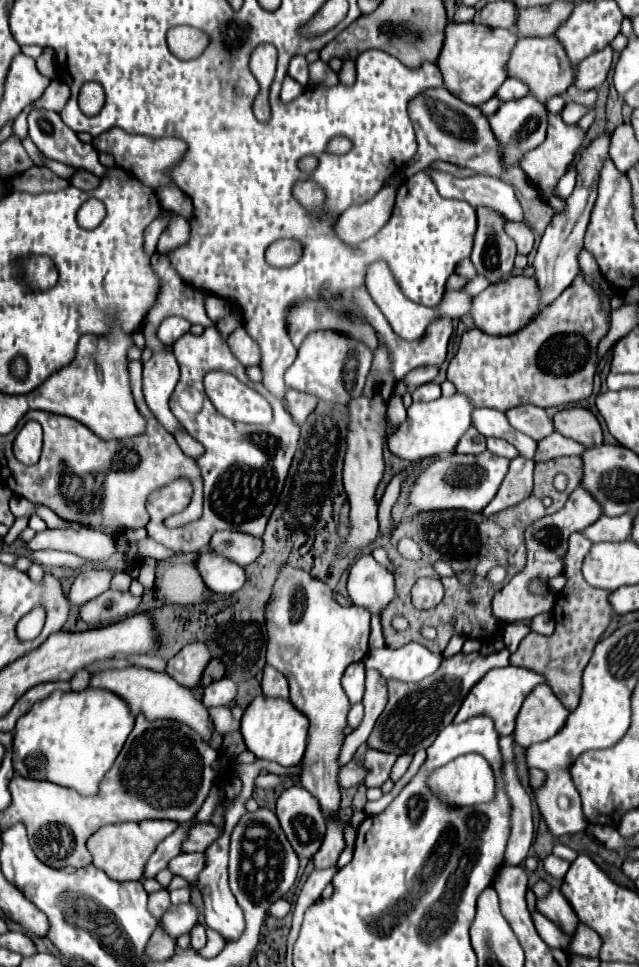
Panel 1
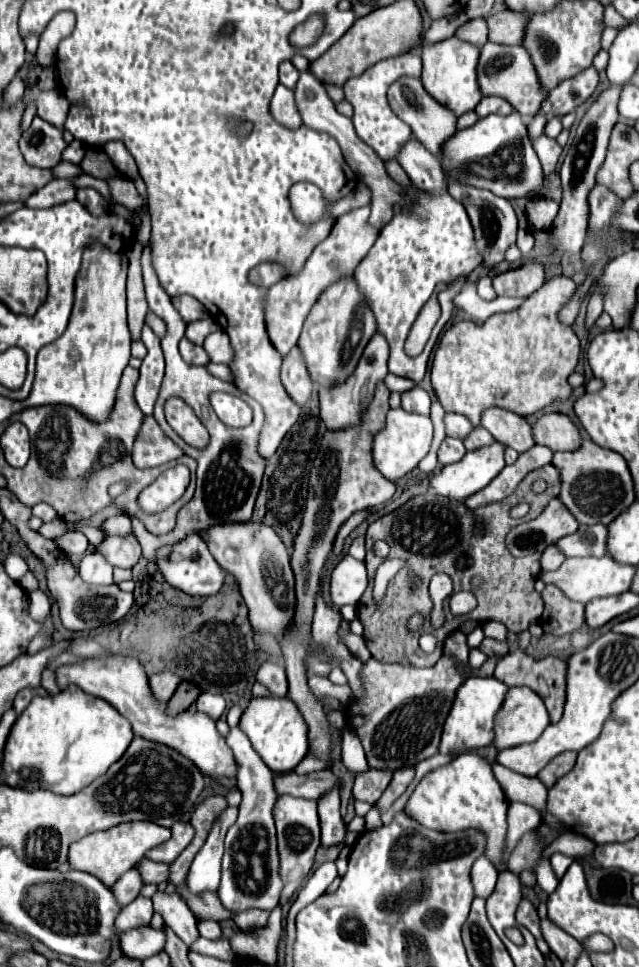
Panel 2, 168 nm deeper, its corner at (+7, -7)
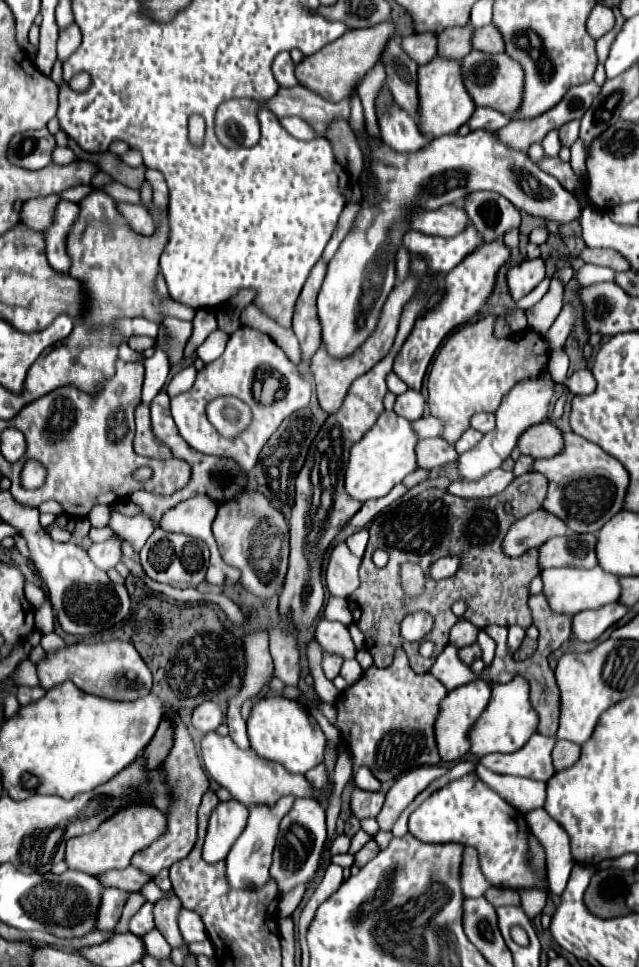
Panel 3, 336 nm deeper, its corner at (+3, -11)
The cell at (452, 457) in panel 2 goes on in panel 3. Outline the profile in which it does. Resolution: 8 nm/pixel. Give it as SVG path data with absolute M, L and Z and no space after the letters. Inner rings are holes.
M421 439L417 445L417 461L423 469L435 469L443 467L447 463L455 463L459 459L459 453L455 451L455 445L447 443L445 439Z

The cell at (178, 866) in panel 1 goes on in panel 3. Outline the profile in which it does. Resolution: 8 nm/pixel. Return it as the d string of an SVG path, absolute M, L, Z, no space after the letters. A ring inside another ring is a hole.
M129 865L127 869L121 871L109 871L109 875L101 875L101 881L105 887L121 887L123 891L141 891L145 883L149 883L153 877L145 875L141 869Z

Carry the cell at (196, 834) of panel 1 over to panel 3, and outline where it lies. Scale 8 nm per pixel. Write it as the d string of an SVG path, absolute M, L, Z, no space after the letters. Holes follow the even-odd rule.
M173 713L173 723L177 723L177 731L175 731L175 743L171 753L165 759L165 767L169 767L169 779L173 779L173 795L177 795L177 807L173 807L173 815L167 815L167 833L153 845L149 845L145 851L137 853L133 857L133 867L149 873L149 875L157 875L161 869L169 869L175 861L183 859L185 855L189 855L189 851L193 849L195 841L197 841L197 807L201 803L203 793L209 787L207 775L203 773L199 759L197 759L197 751L195 745L189 737L187 727L183 725L183 721Z

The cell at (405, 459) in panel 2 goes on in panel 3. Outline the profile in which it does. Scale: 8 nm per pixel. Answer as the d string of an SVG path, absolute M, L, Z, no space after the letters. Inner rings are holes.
M385 411L377 419L377 423L363 435L359 443L353 445L349 465L347 465L347 491L355 499L363 503L369 499L385 497L397 483L401 483L407 475L417 469L417 433L411 421L399 417L395 411Z

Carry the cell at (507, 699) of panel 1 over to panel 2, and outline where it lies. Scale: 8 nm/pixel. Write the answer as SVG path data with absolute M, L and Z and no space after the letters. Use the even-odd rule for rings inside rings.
M471 677L457 689L457 699L445 719L441 747L443 755L447 753L461 753L479 747L487 747L493 741L493 717L499 711L507 693L507 685L497 681L495 677Z

